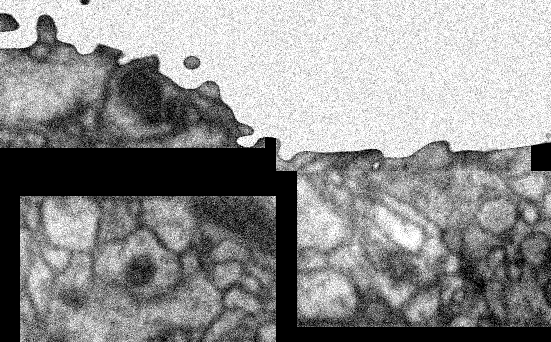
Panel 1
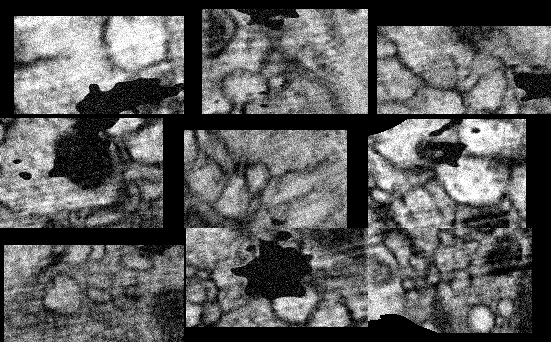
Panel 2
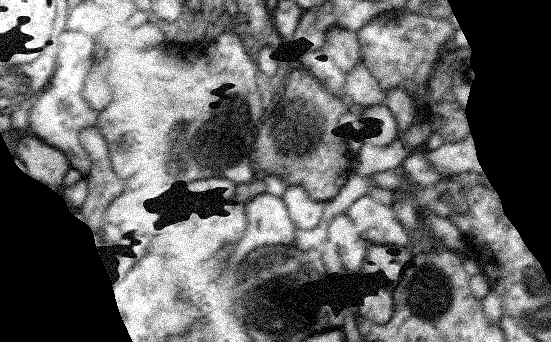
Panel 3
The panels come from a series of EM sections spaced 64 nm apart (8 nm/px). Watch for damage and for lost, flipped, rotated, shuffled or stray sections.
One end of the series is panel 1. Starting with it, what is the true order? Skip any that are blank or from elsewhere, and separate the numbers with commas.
1, 2, 3

